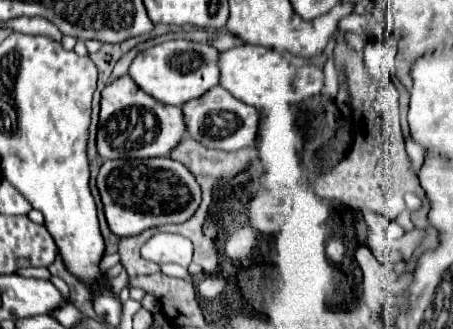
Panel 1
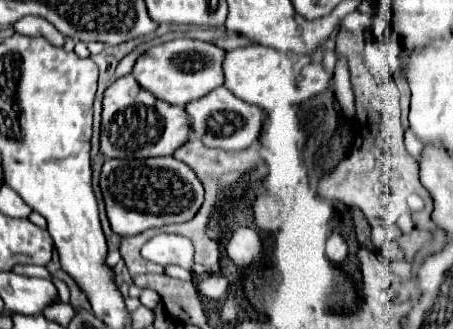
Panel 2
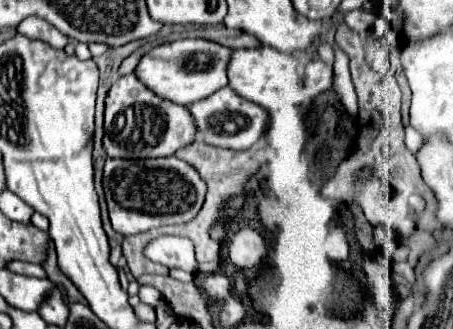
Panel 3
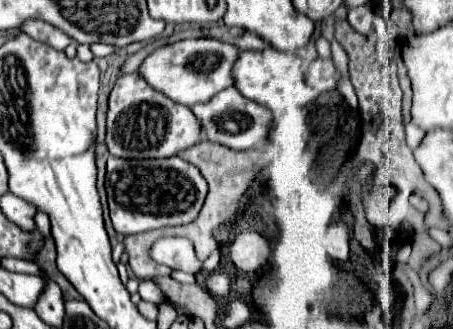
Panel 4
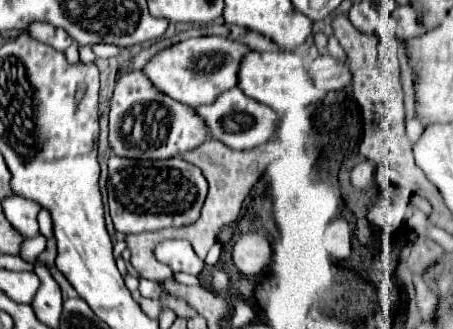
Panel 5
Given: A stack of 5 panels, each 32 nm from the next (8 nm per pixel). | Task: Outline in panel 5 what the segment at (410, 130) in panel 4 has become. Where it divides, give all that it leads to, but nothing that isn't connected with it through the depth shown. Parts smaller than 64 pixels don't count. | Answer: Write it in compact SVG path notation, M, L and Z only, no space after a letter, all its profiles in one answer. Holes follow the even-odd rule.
M415 117L406 122L406 132L412 145L414 145L415 142L420 138L423 131L424 129L418 118Z

